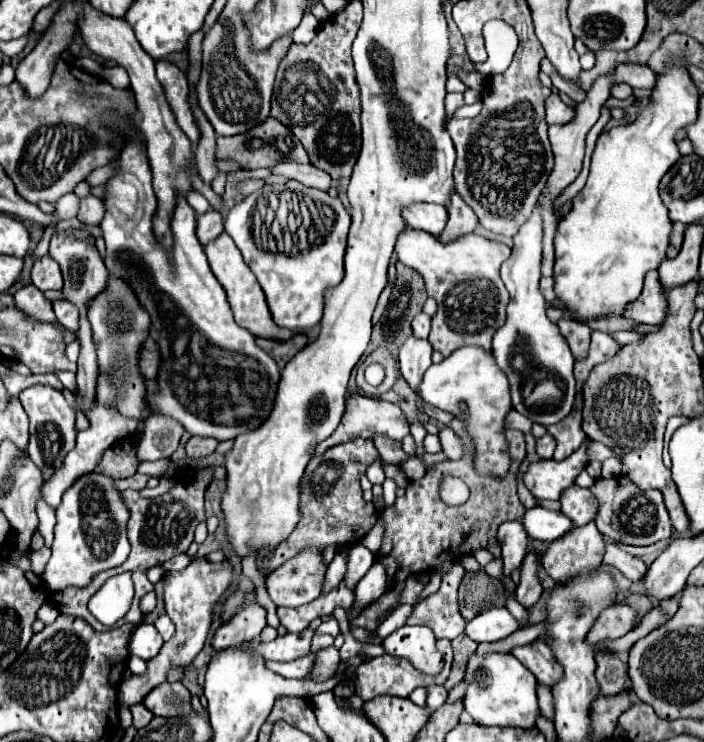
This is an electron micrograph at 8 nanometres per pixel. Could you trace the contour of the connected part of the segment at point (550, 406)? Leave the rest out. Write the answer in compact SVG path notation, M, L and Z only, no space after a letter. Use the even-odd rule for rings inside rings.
M534 208L534 214L520 228L514 238L514 248L510 258L502 264L502 280L510 292L508 304L508 320L494 334L492 352L498 366L510 380L514 410L524 414L536 424L550 426L566 418L574 404L574 358L564 342L556 324L552 324L546 316L546 302L540 294L540 260L542 260L542 226L540 226L540 210ZM544 378L554 380L560 394L528 394L534 390Z

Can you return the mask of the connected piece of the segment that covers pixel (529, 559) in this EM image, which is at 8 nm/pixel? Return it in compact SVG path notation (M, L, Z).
M528 552L522 560L522 572L520 572L520 584L516 588L516 598L522 606L534 606L542 596L542 586L538 580L538 554Z

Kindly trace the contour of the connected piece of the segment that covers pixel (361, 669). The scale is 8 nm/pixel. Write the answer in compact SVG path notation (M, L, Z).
M438 640L438 650L442 652L446 666L444 672L434 676L426 676L418 672L408 660L396 656L380 656L370 658L366 664L360 664L352 674L354 682L376 682L376 696L390 694L390 696L410 696L410 692L418 686L432 686L444 684L450 674L452 664L452 646L448 640Z

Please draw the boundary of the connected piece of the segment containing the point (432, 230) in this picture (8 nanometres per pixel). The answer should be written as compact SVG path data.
M414 204L404 210L404 218L410 228L438 236L448 222L448 210L436 204Z

